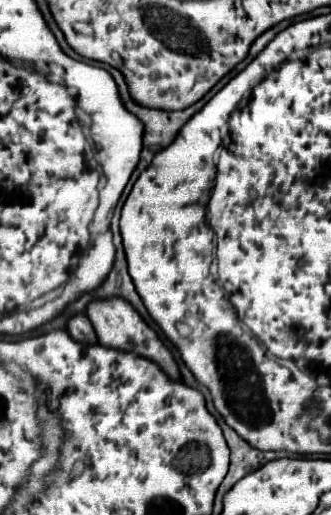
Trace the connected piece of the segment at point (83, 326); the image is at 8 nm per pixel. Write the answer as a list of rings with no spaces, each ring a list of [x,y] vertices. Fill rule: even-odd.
[[[77,314],[77,316],[69,318],[69,320],[67,320],[67,332],[69,332],[71,338],[77,340],[77,342],[87,342],[87,344],[97,342],[95,330],[93,330],[93,326],[91,326],[91,322],[87,320],[85,314]]]

